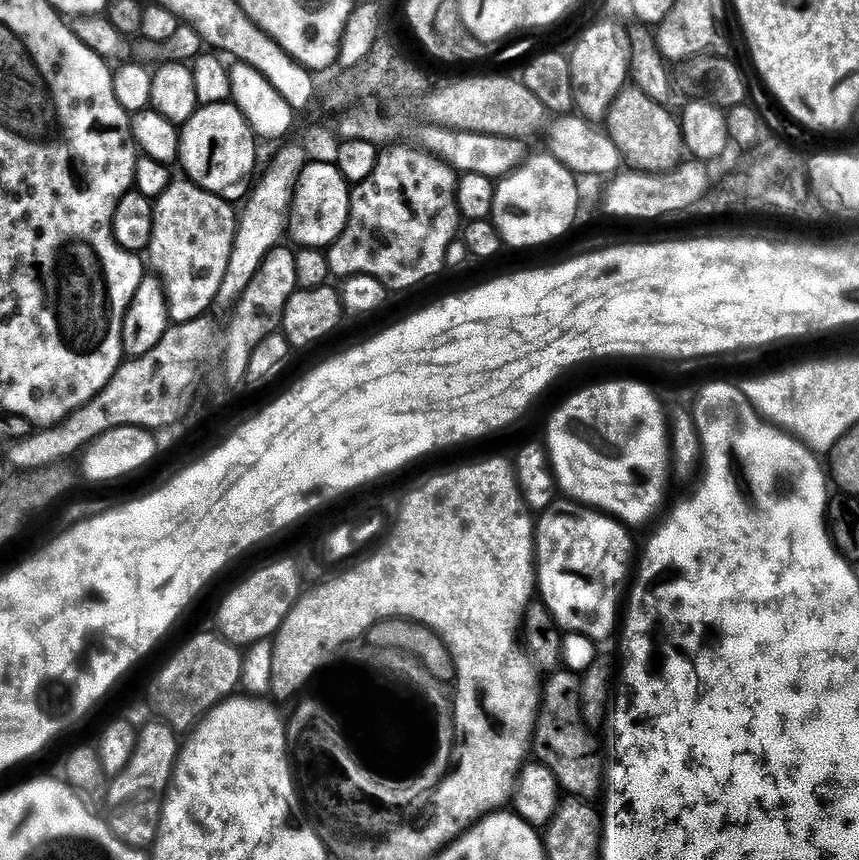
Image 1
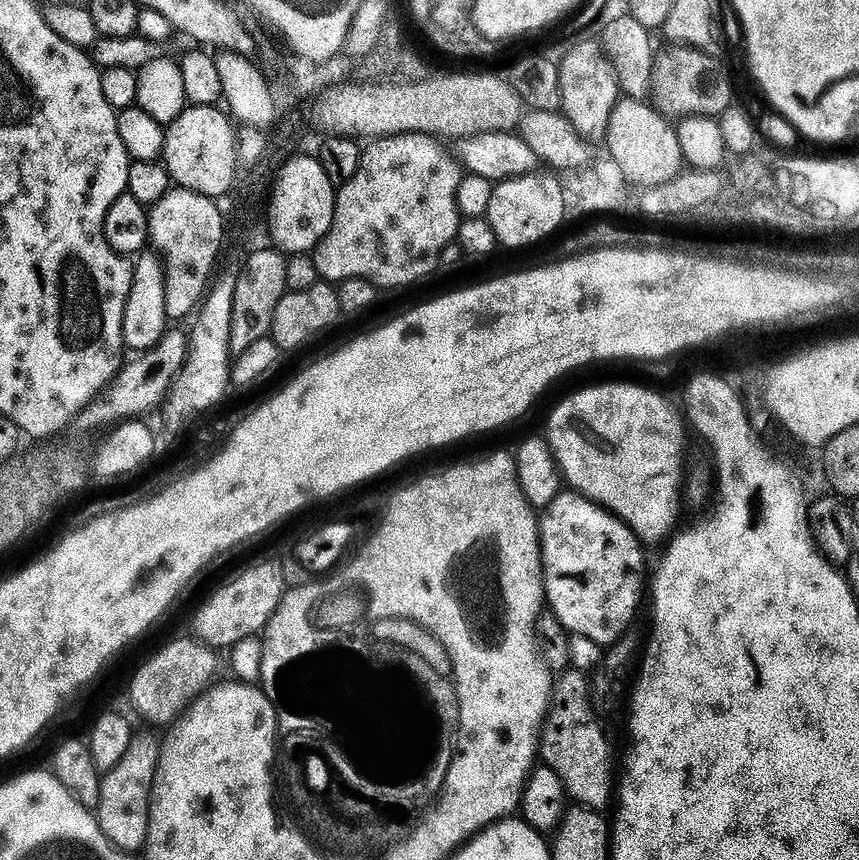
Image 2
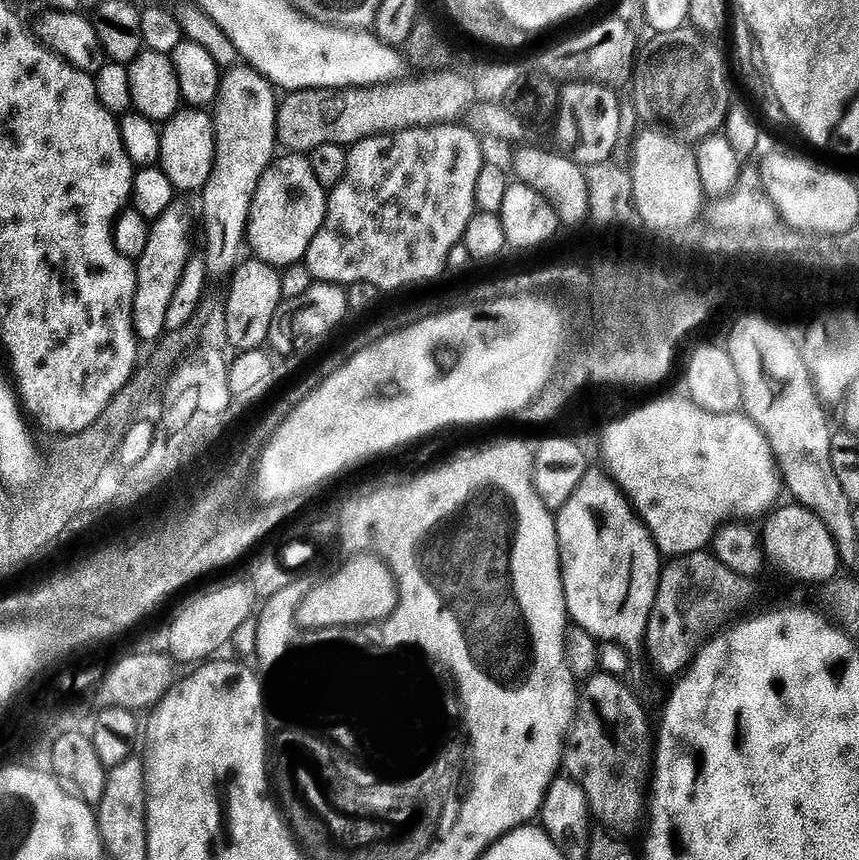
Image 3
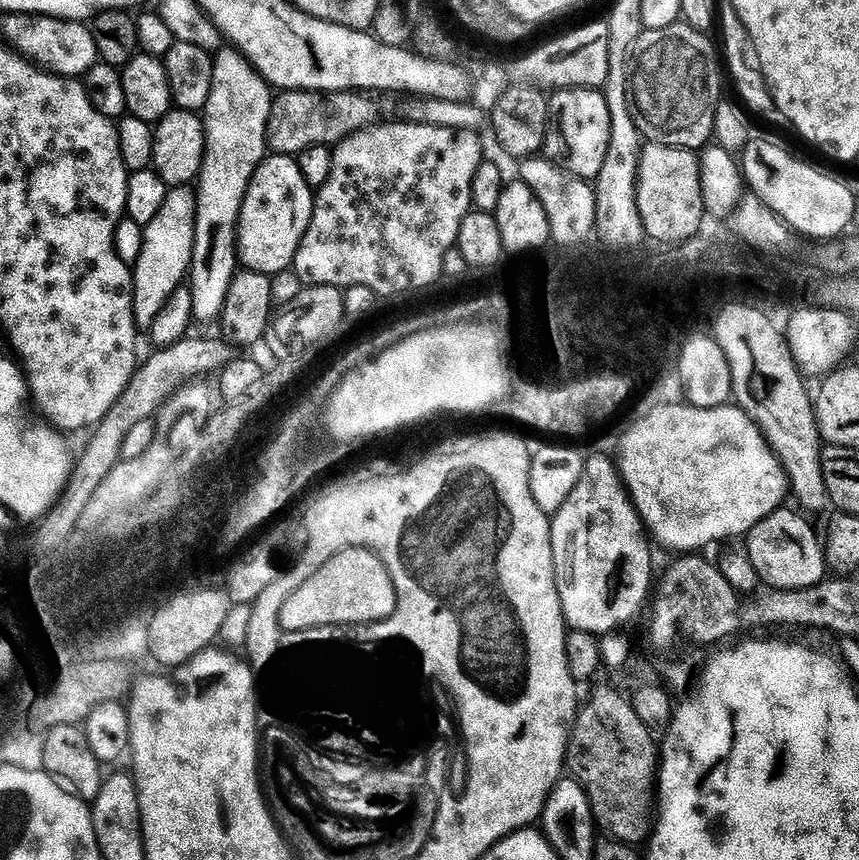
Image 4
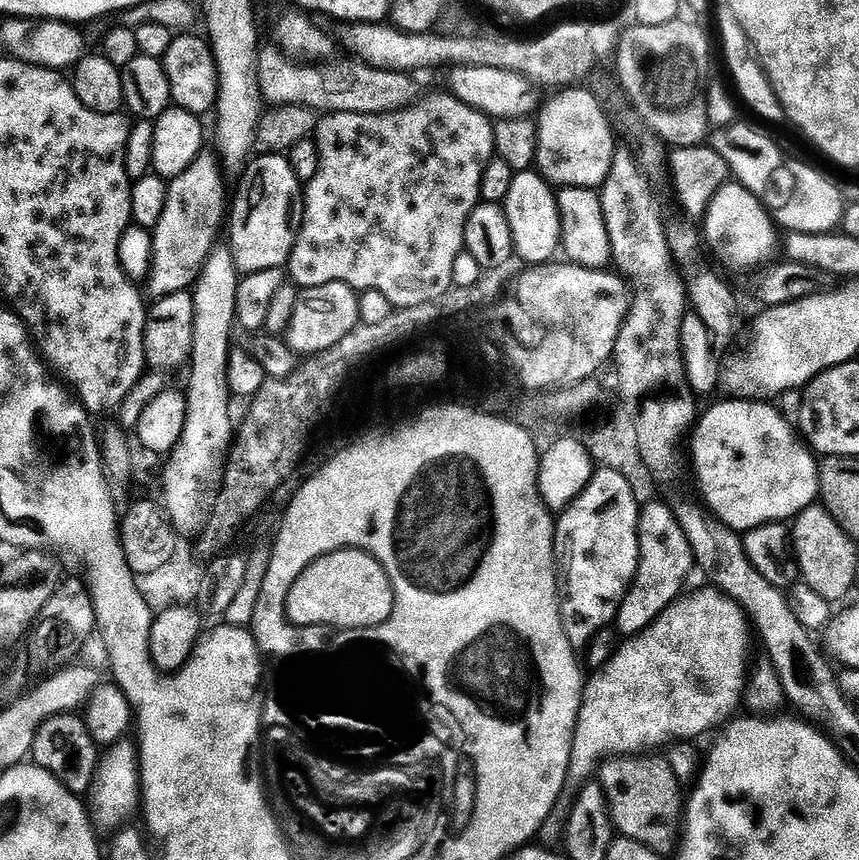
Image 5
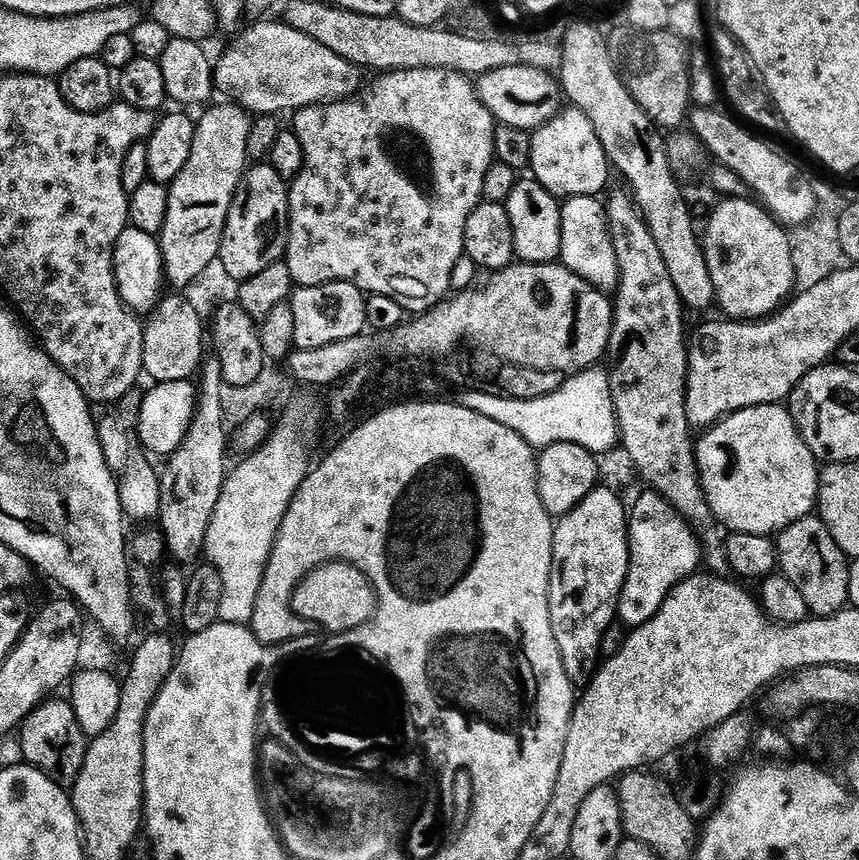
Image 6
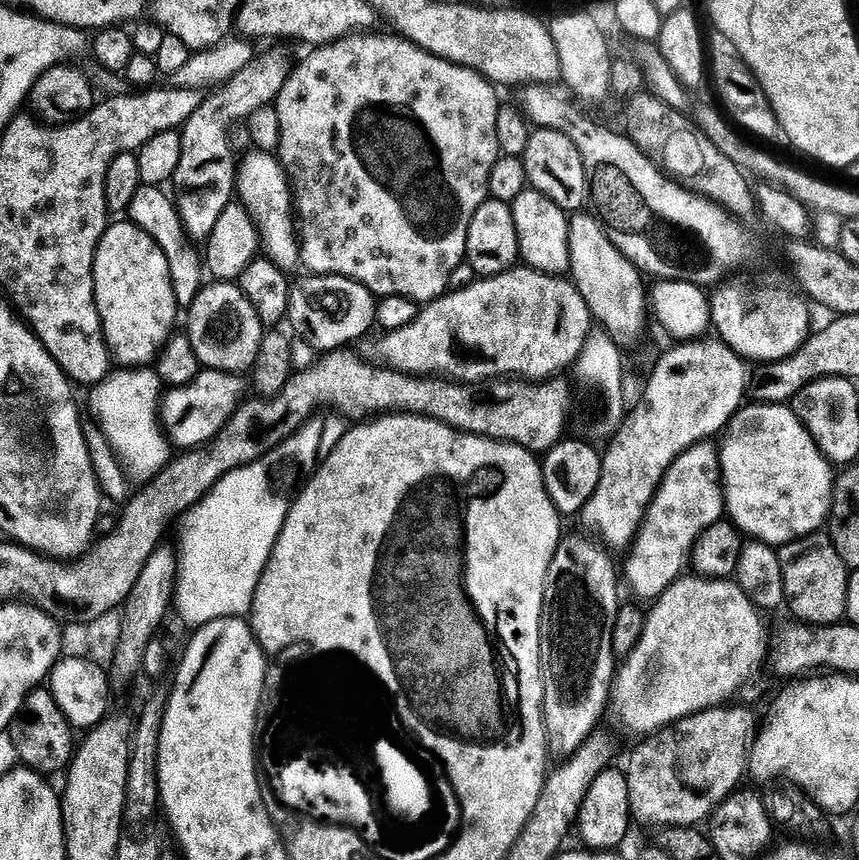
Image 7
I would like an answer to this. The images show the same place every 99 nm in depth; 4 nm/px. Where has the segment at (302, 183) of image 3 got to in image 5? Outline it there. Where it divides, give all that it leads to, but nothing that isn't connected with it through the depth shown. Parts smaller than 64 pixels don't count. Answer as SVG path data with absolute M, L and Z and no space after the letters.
M256 154L251 157L243 165L242 171L244 173L240 176L240 185L236 188L236 193L232 196L232 208L230 204L230 211L226 216L226 225L228 224L228 244L232 247L231 263L234 265L235 271L240 274L247 274L250 272L261 272L262 270L274 270L275 268L284 268L288 263L288 259L292 256L292 251L296 245L296 234L300 231L300 221L304 215L304 198L302 195L302 183L294 174L291 168L289 157L284 154Z

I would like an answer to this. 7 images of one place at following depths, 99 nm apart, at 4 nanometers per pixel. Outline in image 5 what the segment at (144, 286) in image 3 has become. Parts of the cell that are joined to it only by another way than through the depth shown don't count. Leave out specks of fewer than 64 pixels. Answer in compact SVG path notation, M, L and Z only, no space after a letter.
M189 170L168 184L166 206L156 227L150 232L152 255L147 269L149 297L161 298L175 292L187 292L197 283L208 251L212 248L214 225L207 217L207 210L217 199L217 188L216 181L199 176L196 170Z

